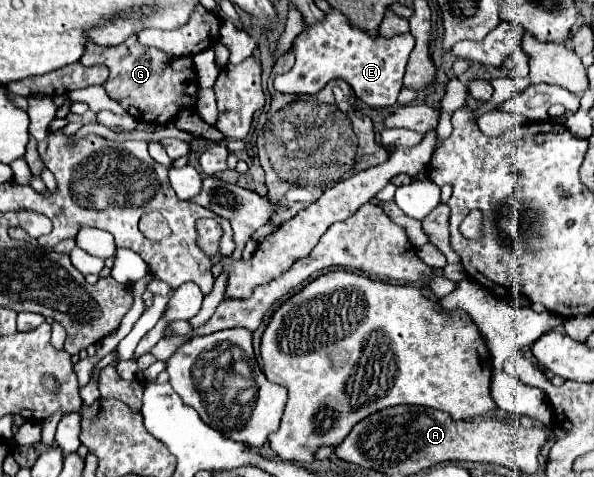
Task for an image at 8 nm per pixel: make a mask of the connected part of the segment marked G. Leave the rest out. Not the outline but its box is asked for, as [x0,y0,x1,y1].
[81,35,199,125]

